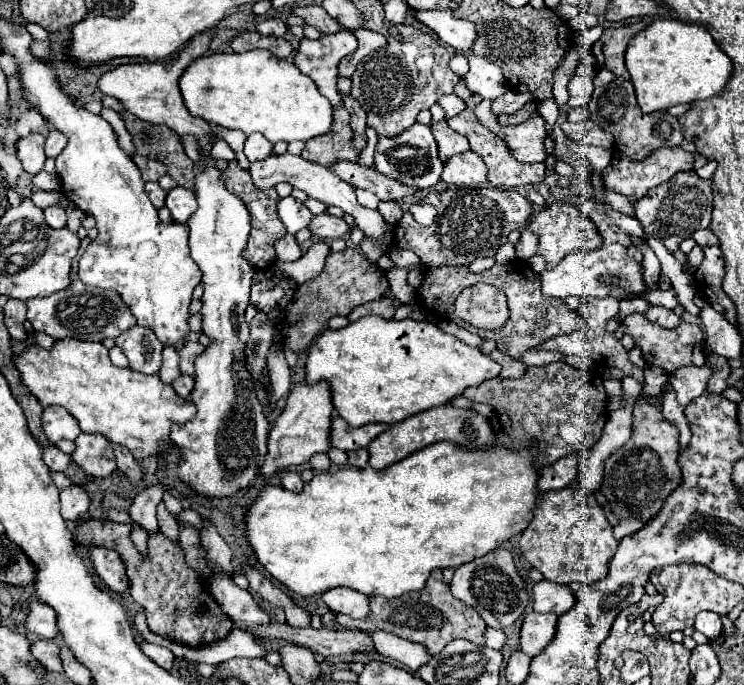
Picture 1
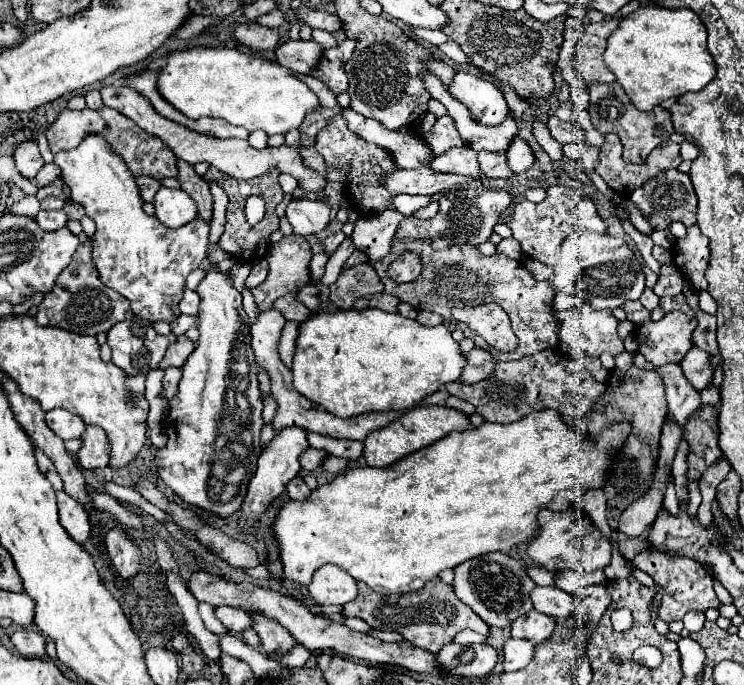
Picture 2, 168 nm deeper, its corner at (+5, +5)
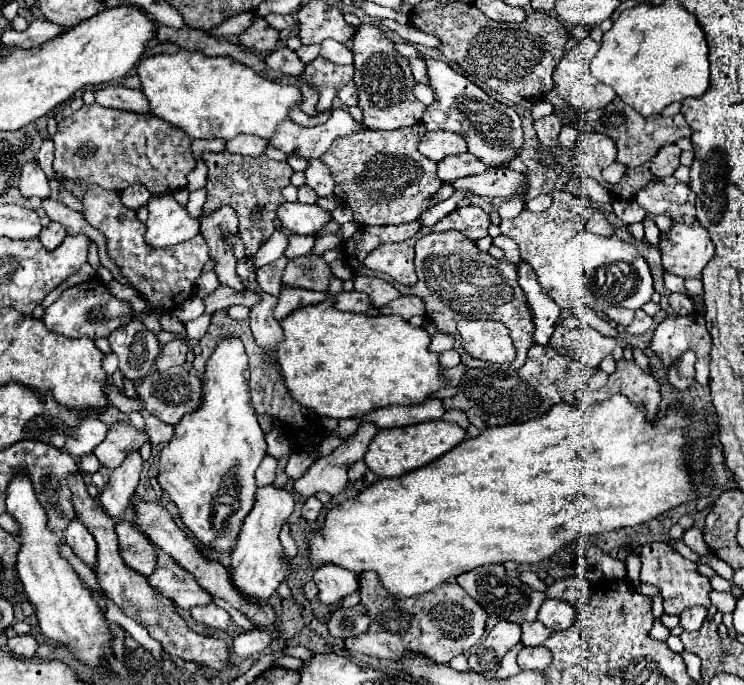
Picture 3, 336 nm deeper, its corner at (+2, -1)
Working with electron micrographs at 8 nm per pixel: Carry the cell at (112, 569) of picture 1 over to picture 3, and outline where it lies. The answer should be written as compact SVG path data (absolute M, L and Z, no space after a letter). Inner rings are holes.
M119 521L115 529L119 535L119 551L123 561L141 575L149 577L157 563L157 553L151 539L131 521Z

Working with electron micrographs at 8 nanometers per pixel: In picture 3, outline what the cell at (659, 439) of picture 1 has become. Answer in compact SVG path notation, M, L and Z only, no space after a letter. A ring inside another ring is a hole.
M617 361L617 369L609 375L605 385L607 393L623 393L631 403L647 407L647 415L653 417L659 409L659 383L633 361Z

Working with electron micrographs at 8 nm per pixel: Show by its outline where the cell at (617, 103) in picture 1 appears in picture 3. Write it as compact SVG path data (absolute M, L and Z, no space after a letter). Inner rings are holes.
M615 97L607 107L597 109L597 111L587 111L583 113L583 119L599 133L609 135L611 139L615 139L617 143L617 161L621 161L627 167L639 167L643 163L647 163L649 159L653 159L657 155L657 151L667 145L667 143L675 143L677 139L683 137L691 137L691 127L687 125L685 117L681 113L673 115L673 117L663 117L663 115L651 115L651 117L641 117L633 107L625 105L619 97Z

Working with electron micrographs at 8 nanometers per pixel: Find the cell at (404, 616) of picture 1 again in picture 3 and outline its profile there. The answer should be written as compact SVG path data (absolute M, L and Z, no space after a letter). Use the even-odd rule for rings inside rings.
M363 571L359 575L359 591L361 591L361 605L371 617L371 627L367 633L345 641L345 647L349 651L391 661L397 661L403 657L403 653L411 651L439 665L447 665L453 657L467 653L473 645L477 645L485 631L487 621L485 609L477 605L477 601L473 601L473 597L467 595L467 591L457 583L455 585L443 583L441 587L425 595L401 599L391 597L389 591L381 587L381 581L377 579L375 571Z

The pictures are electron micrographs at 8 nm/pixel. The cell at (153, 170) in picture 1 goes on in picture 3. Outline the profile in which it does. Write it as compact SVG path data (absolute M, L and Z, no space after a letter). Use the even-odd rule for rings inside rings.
M83 105L57 125L53 169L67 179L83 179L109 191L123 191L141 183L153 195L167 195L187 187L187 175L197 161L189 153L189 135L153 115Z

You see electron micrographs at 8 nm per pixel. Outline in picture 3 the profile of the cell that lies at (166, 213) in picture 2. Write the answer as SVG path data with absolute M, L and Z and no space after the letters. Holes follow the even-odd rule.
M171 195L151 197L147 207L149 217L145 223L145 243L153 249L177 245L201 233L199 221L191 219L187 209L181 207Z

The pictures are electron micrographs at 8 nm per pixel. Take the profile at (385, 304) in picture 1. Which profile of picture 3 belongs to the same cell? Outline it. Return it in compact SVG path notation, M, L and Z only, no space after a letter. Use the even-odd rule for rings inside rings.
M405 295L399 297L395 301L391 301L389 305L379 309L379 315L397 315L403 321L409 321L413 315L425 315L425 303L421 303L421 299L417 299L415 295Z

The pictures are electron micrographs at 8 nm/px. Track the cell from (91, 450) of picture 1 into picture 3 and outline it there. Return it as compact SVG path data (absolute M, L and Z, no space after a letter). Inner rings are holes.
M123 419L109 429L105 441L95 449L95 455L103 463L103 467L115 469L131 451L141 449L145 443L149 443L149 435Z

